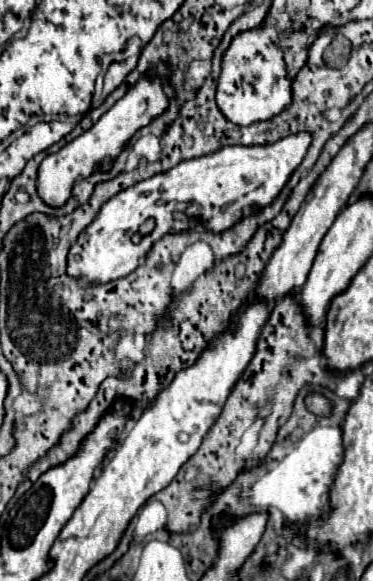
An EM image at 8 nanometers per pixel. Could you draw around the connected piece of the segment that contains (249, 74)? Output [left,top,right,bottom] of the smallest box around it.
[216,28,302,126]

